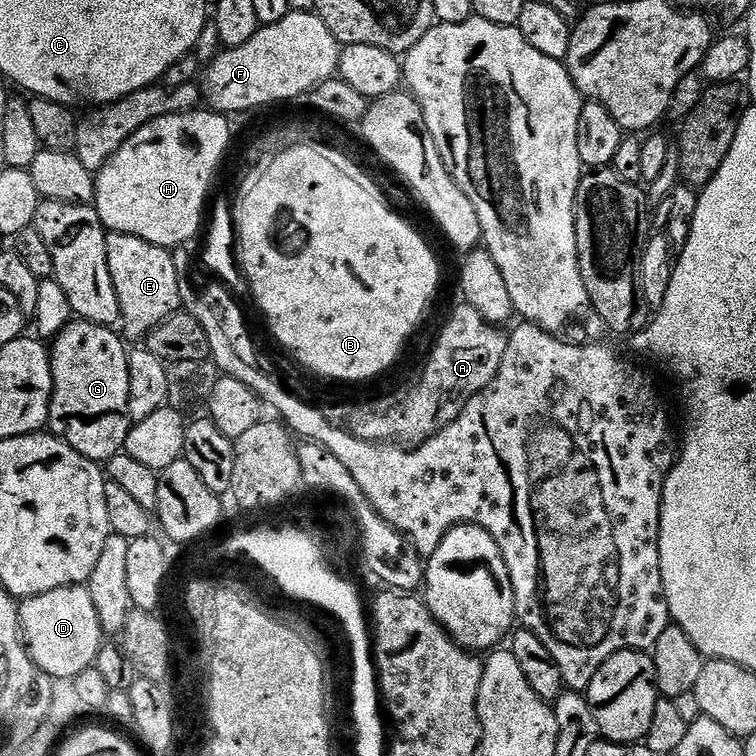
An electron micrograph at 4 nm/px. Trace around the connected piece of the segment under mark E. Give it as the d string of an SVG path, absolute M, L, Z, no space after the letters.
M108 232L106 236L106 254L110 266L110 278L114 278L114 290L118 290L118 306L120 307L120 320L124 324L123 335L129 341L140 342L152 333L160 321L168 316L173 316L181 311L182 305L178 294L178 282L180 281L180 270L178 260L167 248L159 248L142 238L134 238L134 234L118 234Z

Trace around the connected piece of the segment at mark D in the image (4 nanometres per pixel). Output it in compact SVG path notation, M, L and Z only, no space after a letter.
M73 586L50 590L46 594L27 597L19 605L20 634L30 658L53 681L72 682L76 676L95 665L106 634L98 616L98 606L90 598L87 587Z

